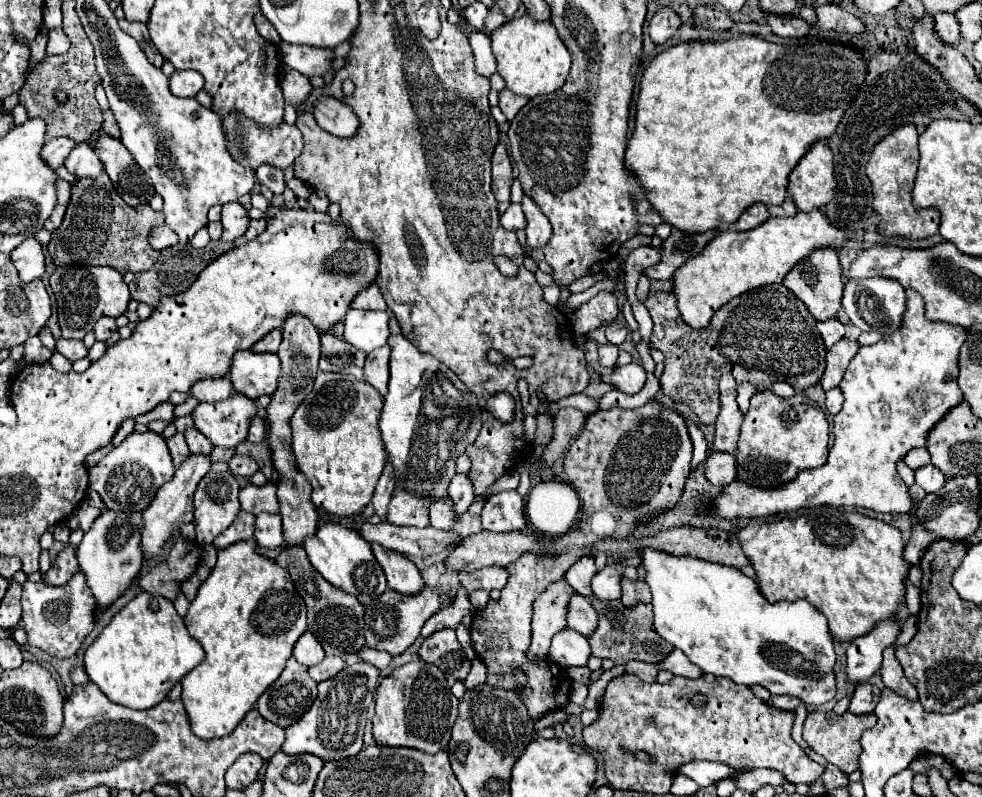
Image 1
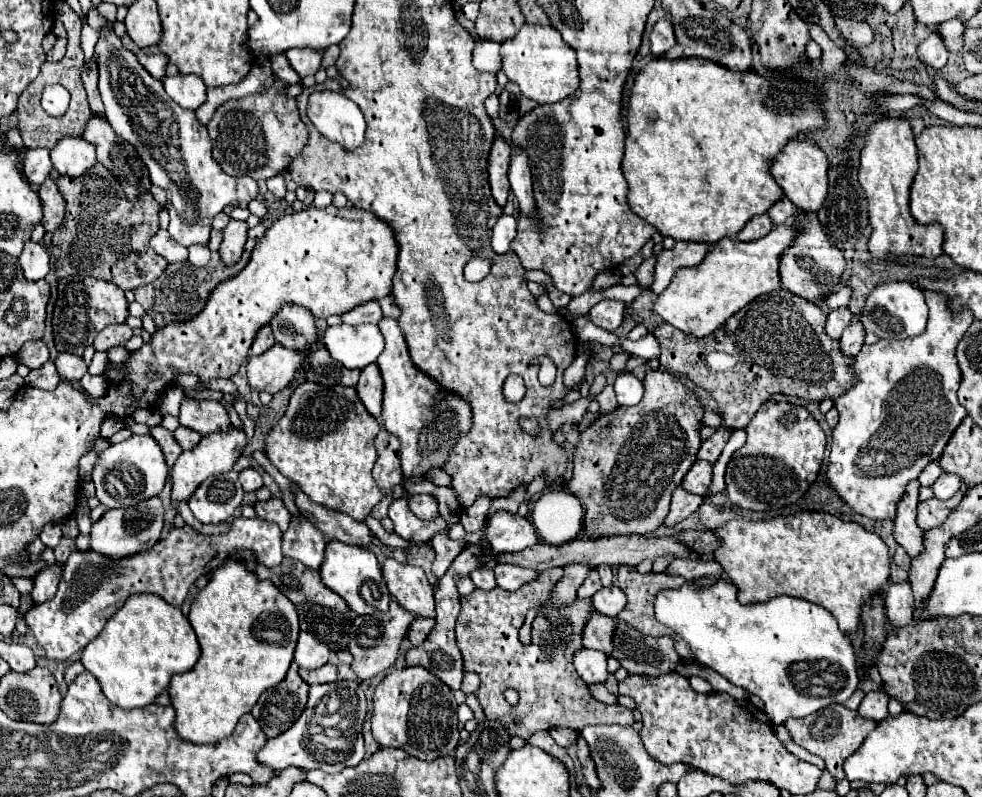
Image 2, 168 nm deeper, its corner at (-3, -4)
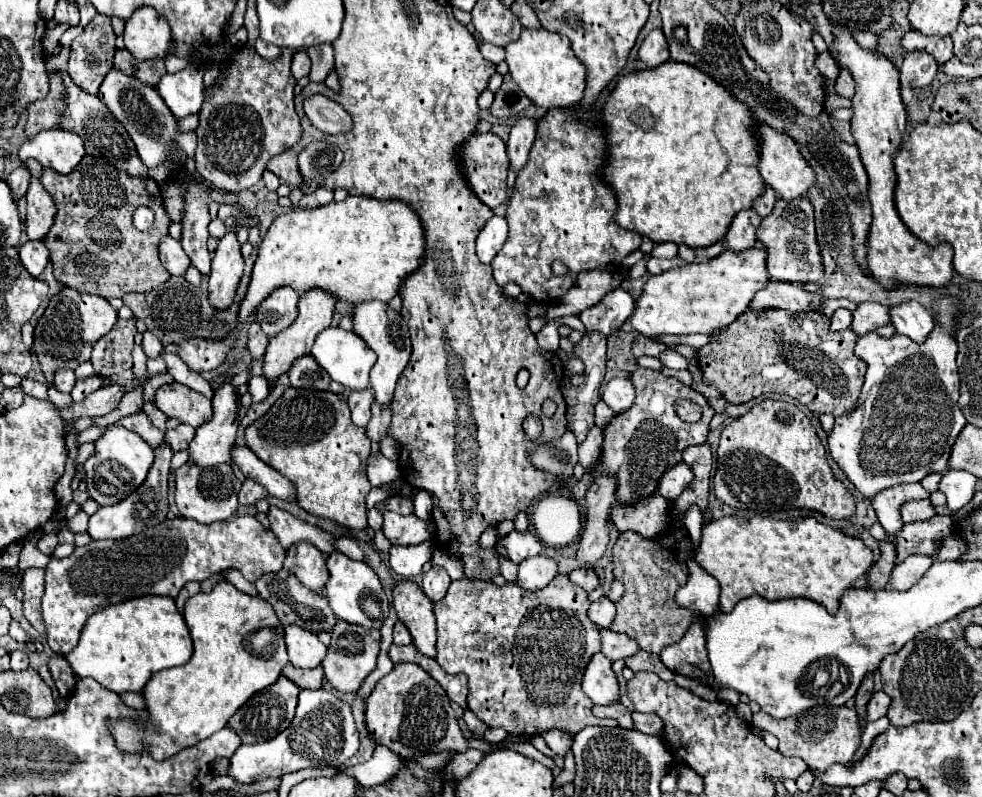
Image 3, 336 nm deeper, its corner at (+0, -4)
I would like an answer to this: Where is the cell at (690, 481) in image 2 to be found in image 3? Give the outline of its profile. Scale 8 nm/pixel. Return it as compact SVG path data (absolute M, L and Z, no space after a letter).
M679 462L673 468L667 468L667 472L663 472L663 480L659 480L659 494L671 502L691 484L691 480L693 480L691 468Z

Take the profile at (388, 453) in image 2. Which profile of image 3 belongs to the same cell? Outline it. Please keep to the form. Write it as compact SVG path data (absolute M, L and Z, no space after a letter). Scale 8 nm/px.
M375 400L371 402L371 420L367 424L367 436L373 442L379 442L381 438L387 436L387 428L391 424L391 408L379 408L379 404L375 404Z

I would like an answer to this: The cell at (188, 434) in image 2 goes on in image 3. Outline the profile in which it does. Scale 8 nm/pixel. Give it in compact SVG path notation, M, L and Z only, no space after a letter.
M179 424L175 430L165 432L165 440L173 452L189 448L189 442L193 440L193 436L195 436L195 428L191 428L187 424Z

